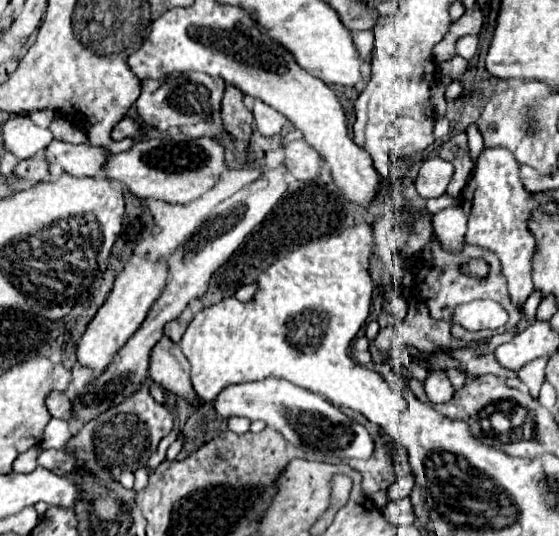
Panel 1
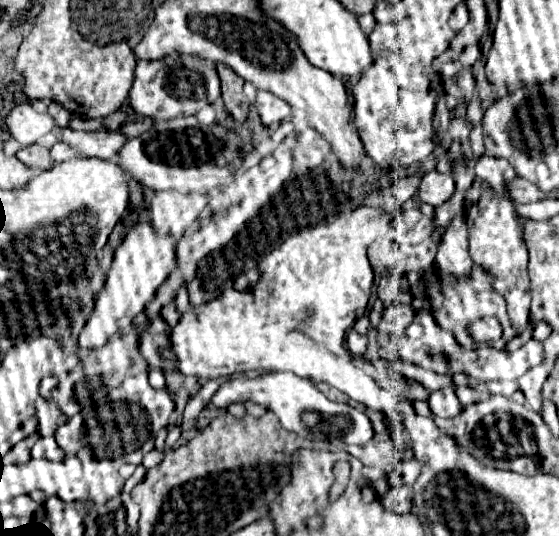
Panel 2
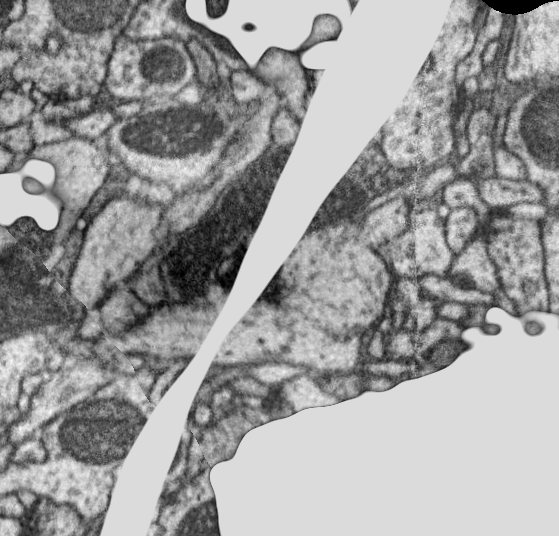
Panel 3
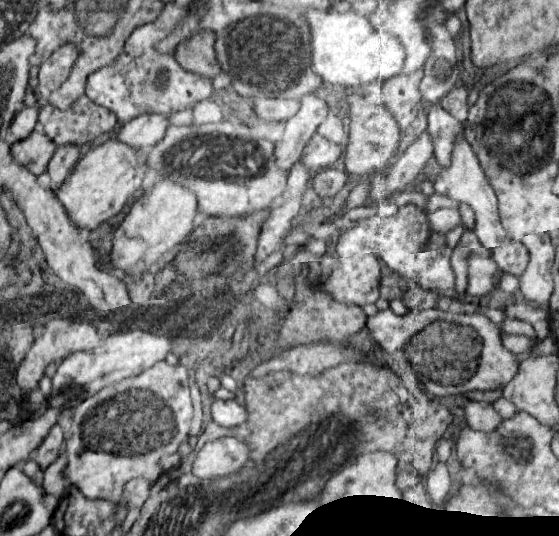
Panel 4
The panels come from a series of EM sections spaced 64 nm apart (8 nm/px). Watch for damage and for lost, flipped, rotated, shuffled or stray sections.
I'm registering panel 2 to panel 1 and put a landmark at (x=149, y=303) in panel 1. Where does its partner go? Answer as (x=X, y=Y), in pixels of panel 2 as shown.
(x=147, y=291)

